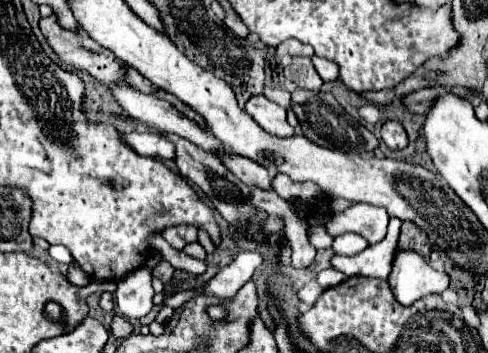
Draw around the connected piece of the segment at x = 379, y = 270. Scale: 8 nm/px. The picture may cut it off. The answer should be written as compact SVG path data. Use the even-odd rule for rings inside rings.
M390 219L388 225L388 235L376 243L370 245L366 251L354 255L354 257L344 257L344 255L334 255L332 257L332 267L342 271L346 277L350 275L370 275L370 277L382 277L388 279L392 271L392 259L394 259L394 249L398 241L402 221Z

